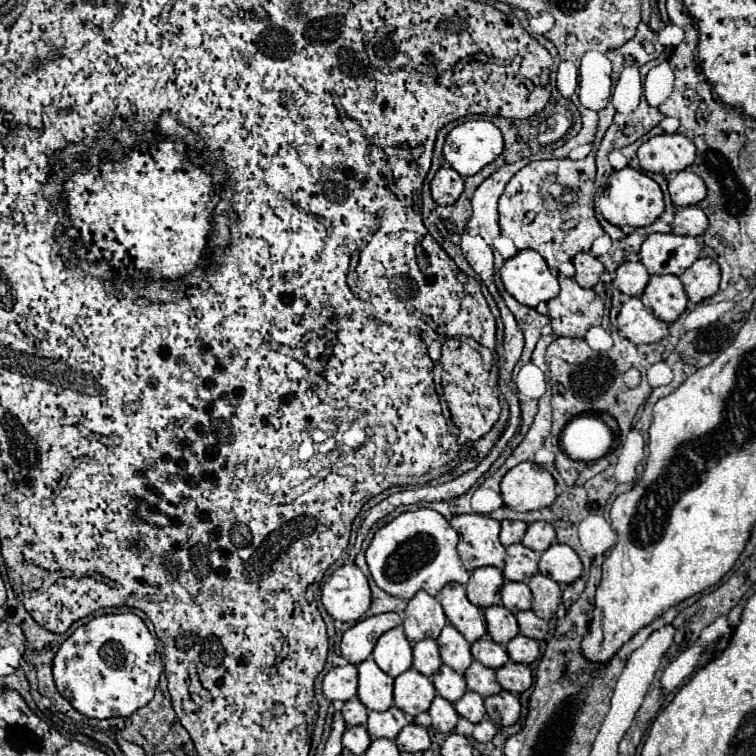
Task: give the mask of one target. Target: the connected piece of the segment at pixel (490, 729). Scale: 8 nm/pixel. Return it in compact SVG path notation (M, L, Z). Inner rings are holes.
M481 720L479 724L475 724L475 730L473 730L473 738L477 740L477 742L489 742L489 740L493 740L493 736L497 734L497 728L491 724L491 720Z

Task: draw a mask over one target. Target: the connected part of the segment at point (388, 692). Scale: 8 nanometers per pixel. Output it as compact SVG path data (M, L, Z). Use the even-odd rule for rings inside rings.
M367 658L357 666L359 688L357 696L369 710L387 710L393 706L393 678L385 674L373 658Z

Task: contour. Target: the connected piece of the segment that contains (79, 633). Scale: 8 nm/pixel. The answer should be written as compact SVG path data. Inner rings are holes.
M125 612L97 616L87 624L81 624L59 646L53 660L57 690L87 718L131 716L153 698L159 684L164 665L155 648L153 636L137 614Z

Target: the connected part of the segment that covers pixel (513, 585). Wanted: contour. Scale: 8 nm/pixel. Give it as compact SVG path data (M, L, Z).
M505 582L503 590L501 590L501 600L503 606L507 610L511 610L513 614L521 612L521 610L529 610L531 608L531 590L527 584L523 582Z

